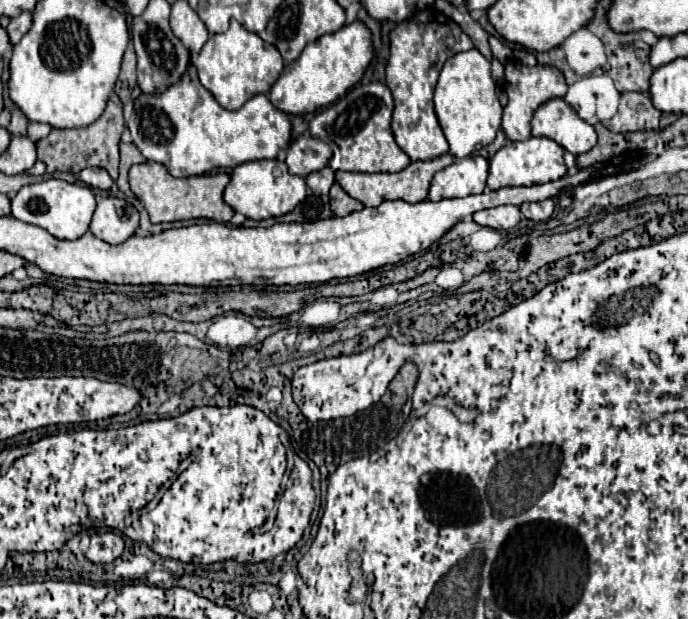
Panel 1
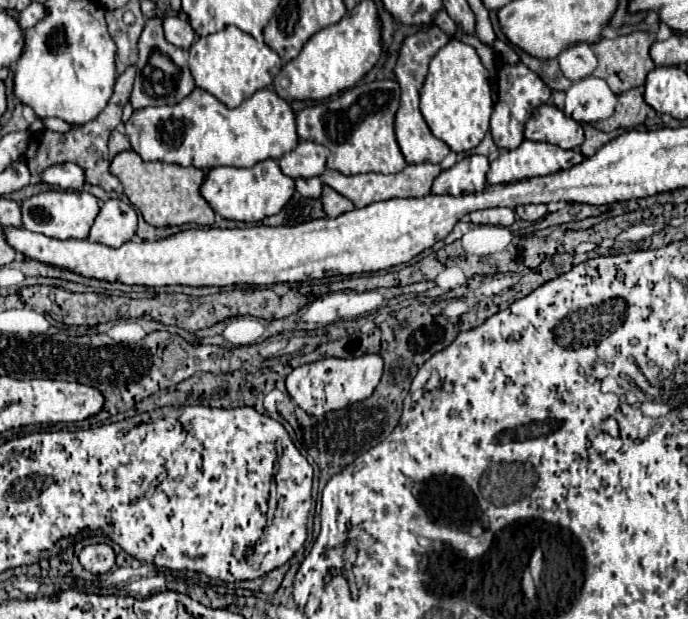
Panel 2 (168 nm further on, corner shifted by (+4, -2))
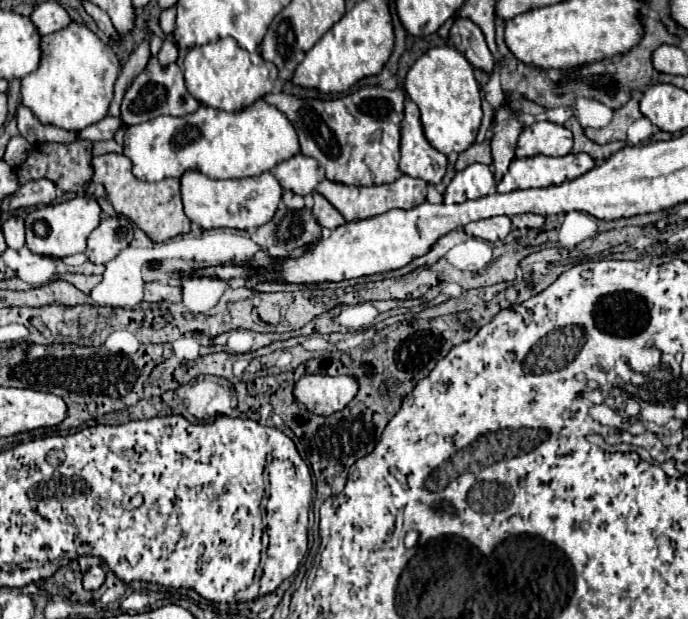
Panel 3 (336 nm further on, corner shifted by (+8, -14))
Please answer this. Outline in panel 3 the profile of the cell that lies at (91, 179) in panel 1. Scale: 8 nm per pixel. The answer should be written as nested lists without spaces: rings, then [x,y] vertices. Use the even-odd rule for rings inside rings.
[[[36,179],[20,185],[20,189],[6,197],[2,203],[2,211],[12,211],[20,207],[34,207],[34,205],[50,205],[56,199],[56,185],[50,179]]]

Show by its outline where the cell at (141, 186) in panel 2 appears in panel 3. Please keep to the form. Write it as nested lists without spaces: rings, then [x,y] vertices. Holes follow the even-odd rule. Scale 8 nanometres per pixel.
[[[106,153],[92,159],[94,181],[106,187],[106,197],[118,215],[126,215],[132,219],[152,241],[168,241],[176,235],[190,233],[192,221],[184,213],[182,197],[180,197],[180,179],[162,179],[158,183],[140,181],[132,175],[132,163],[126,155]]]

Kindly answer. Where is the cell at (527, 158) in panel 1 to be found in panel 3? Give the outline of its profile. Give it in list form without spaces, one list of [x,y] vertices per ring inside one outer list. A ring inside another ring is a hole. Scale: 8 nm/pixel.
[[[568,153],[564,157],[536,155],[528,159],[514,159],[510,163],[508,173],[496,185],[496,191],[510,193],[516,189],[560,185],[564,181],[584,175],[594,165],[596,161],[590,155],[576,155],[576,153]]]

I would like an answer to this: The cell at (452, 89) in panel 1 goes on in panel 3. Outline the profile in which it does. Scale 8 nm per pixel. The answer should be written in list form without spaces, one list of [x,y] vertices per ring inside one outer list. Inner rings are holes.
[[[442,45],[424,53],[408,71],[404,89],[418,105],[424,135],[434,149],[450,155],[462,153],[474,145],[482,121],[480,87],[474,79],[472,65],[460,51],[456,51],[456,47]]]

